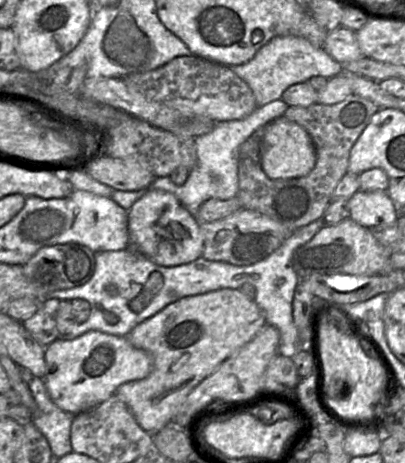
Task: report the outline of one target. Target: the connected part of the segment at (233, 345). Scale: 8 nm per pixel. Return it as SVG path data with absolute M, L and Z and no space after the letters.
M219 289L169 304L127 335L135 348L152 356L153 371L144 379L122 384L114 395L127 405L143 430L155 434L172 423L188 394L201 381L251 341L265 325L262 310L240 289Z

